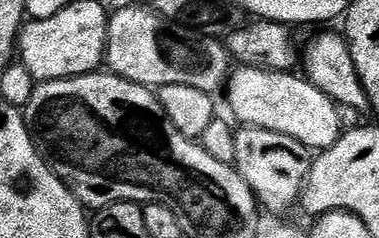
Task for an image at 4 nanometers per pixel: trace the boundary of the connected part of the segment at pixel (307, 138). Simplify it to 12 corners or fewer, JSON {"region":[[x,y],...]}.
{"region":[[237,66],[228,107],[245,127],[319,153],[341,108],[307,78]]}

